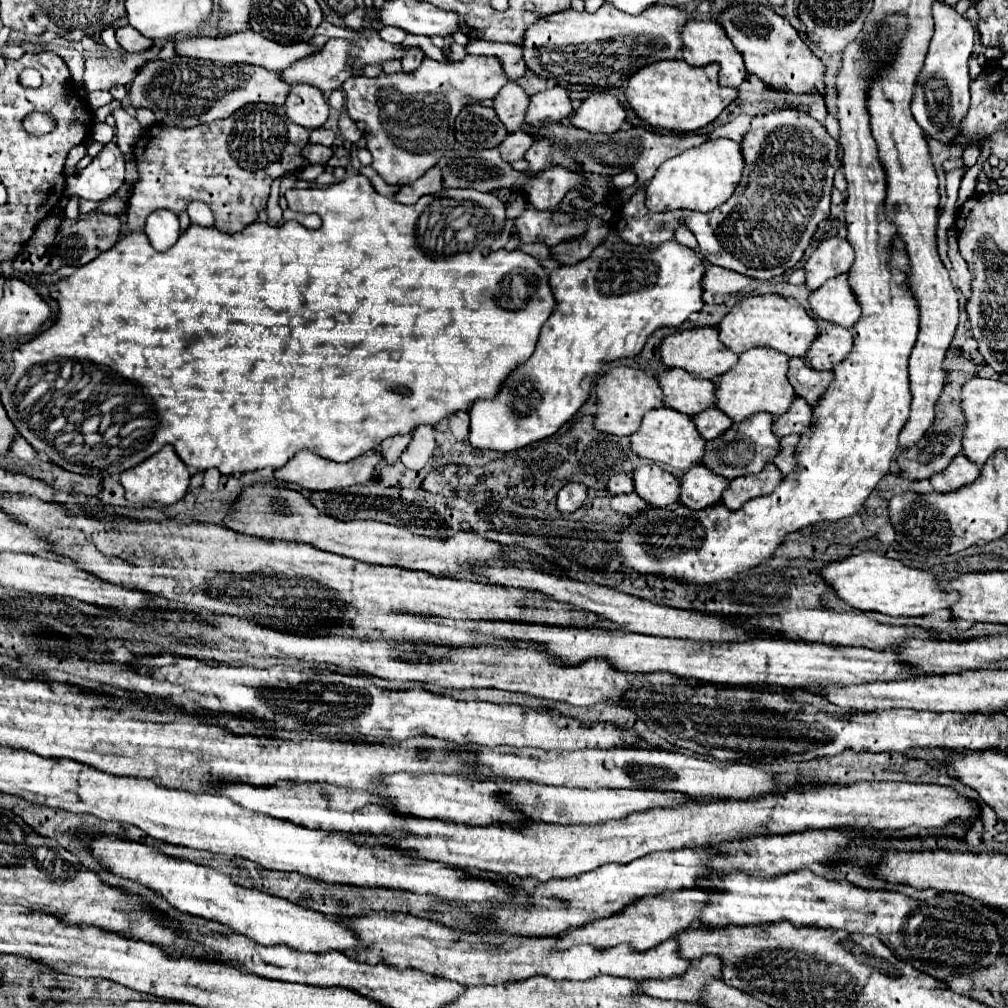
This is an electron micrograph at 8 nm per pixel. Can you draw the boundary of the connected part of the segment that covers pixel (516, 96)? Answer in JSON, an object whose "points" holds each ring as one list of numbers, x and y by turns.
{"points":[[507,83,505,89,501,89,493,101,493,109,497,111,497,117,505,123,509,133,523,127,525,109,529,107,529,95,517,83]]}

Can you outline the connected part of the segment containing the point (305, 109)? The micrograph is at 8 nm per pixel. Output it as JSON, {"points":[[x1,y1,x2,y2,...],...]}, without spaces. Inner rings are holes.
{"points":[[293,85,285,103,287,117,307,129,321,127,329,117,329,105,323,93,313,85]]}

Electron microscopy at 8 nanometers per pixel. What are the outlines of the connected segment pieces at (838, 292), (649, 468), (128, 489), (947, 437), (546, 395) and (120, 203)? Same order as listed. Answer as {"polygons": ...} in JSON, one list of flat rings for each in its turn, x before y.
{"polygons":[[[847,273,833,277,815,289,809,297,809,303,817,317,841,327,853,327,861,315,861,307,857,305,857,297,849,285]],[[641,465,633,471,635,491,651,505,667,507,679,503,679,479,659,465]],[[165,445,161,451,157,451,155,455,151,455,149,459,145,459,143,463,135,465,129,471,121,473,121,485,125,489,125,497,131,503,141,503,141,501,157,501,163,505,173,505,177,503,189,487,189,469,187,465,179,459,179,455,175,453,173,447]],[[959,347,949,349,945,369,949,369,951,375,949,375,947,385,945,385,945,389,935,405,935,423,933,423,931,431,927,431,923,435,923,439,917,441,917,445,913,449,909,449,897,457,897,463,901,467,901,471,899,471,901,477,905,477,905,479,929,479,933,473,947,469,949,463,953,461,953,457,961,453,961,437,963,437,963,429,965,429,965,417,961,413,961,385,965,381,977,377,983,367,985,367,983,363,975,363,971,357,963,357]],[[609,233,607,241,593,251,593,255,577,265,563,265,549,275,557,309,551,313,541,329,535,353,517,367,505,381,501,393,491,401,475,401,469,411,469,442,475,449,493,451,517,451,529,443,551,437,565,425,589,399,589,391,595,373,605,363,623,357,637,357,653,331,661,327,679,327,689,319,693,311,703,307,701,277,705,261,695,251,679,245,677,241,665,241,655,249,641,249,623,243,615,233]],[[115,195,103,199,97,207,97,211,101,211,101,213,115,213,117,217,121,217,125,213,125,209,127,209,127,201,121,197,115,197]]]}

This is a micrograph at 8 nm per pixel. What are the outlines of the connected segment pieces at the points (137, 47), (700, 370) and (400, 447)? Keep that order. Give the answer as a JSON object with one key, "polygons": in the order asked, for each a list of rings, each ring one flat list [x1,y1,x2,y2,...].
{"polygons":[[[131,25,119,27,115,35,117,35,117,41,123,45,123,49,127,49,129,53,141,53,153,47,153,41,149,41,147,37,141,37,141,33,137,33,137,29,133,29]],[[697,327,697,329,687,329,665,337,661,343,661,357,667,367,681,367,689,371,693,377,709,379,709,381,719,379,723,373,733,369,733,365,737,365,737,353,721,345,717,327]],[[411,433,409,435,395,435,395,437,389,437,385,443,381,443,381,457,385,463,393,463,399,459,399,455,405,451,405,447,409,445,409,439,411,439]]]}

